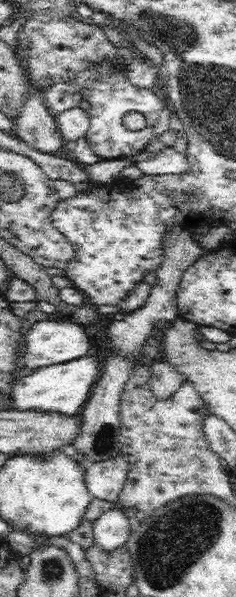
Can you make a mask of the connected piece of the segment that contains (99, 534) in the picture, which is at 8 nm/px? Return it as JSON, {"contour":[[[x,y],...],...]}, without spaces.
{"contour":[[[114,507],[93,522],[92,531],[94,543],[111,553],[126,545],[131,533],[131,525],[124,511]]]}

